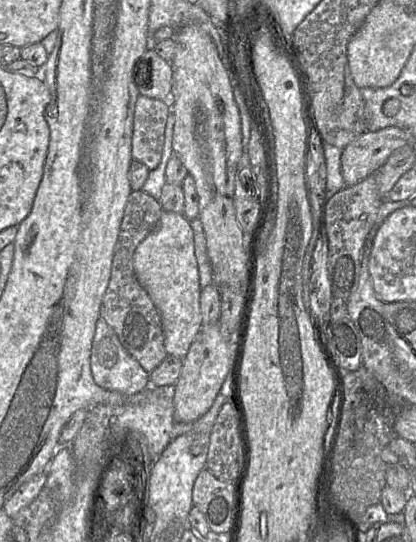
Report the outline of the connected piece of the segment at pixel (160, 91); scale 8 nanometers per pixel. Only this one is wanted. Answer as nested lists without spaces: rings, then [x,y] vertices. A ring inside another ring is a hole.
[[[146,50],[134,67],[134,81],[142,85],[139,94],[158,100],[169,100],[172,74],[172,65],[154,50]]]

